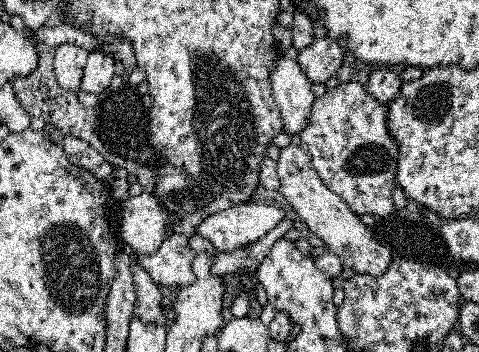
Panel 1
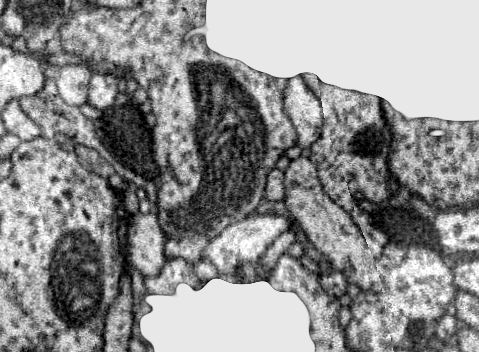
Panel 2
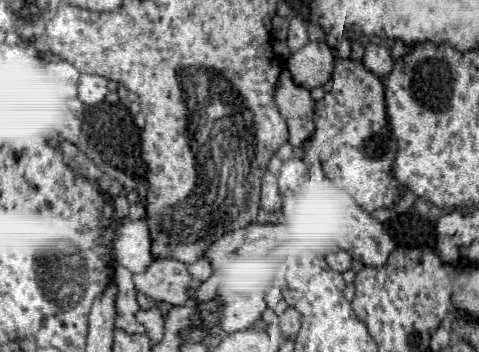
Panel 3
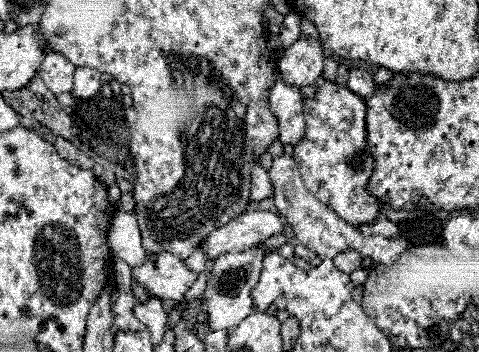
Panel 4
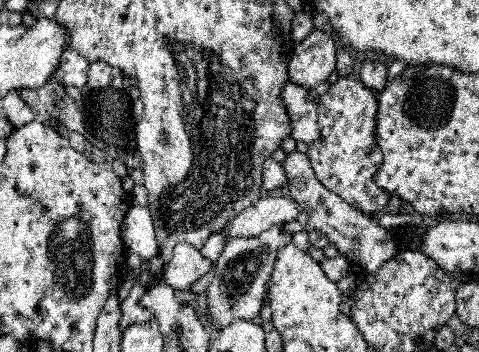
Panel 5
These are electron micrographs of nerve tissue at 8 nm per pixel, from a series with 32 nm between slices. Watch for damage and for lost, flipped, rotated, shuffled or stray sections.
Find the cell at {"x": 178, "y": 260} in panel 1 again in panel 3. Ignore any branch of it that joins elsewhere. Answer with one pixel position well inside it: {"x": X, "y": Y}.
{"x": 167, "y": 281}

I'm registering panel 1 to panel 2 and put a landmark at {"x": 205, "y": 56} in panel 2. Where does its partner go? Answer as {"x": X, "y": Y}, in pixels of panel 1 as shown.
{"x": 204, "y": 40}

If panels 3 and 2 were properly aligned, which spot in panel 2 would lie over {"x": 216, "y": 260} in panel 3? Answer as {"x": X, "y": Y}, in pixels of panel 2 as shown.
{"x": 220, "y": 260}

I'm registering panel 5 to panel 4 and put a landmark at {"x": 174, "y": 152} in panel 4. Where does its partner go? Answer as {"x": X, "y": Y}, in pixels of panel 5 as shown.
{"x": 180, "y": 142}

